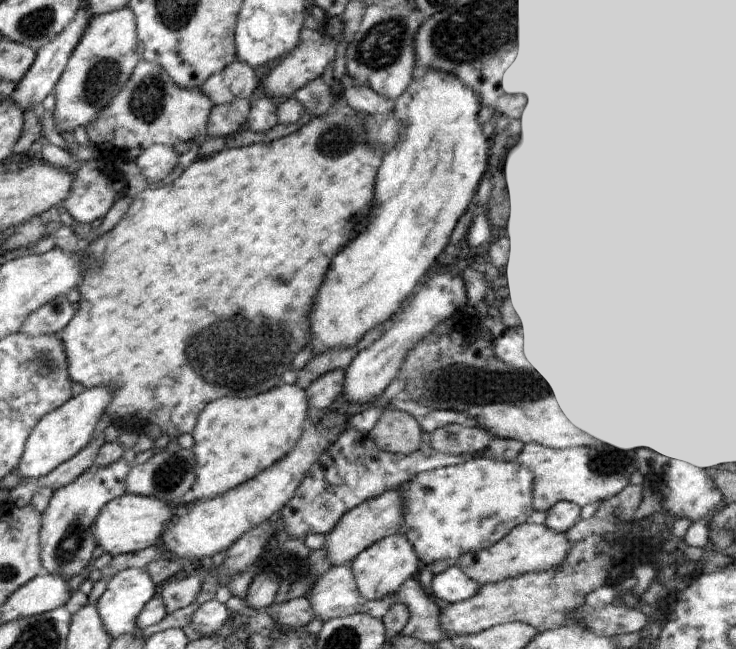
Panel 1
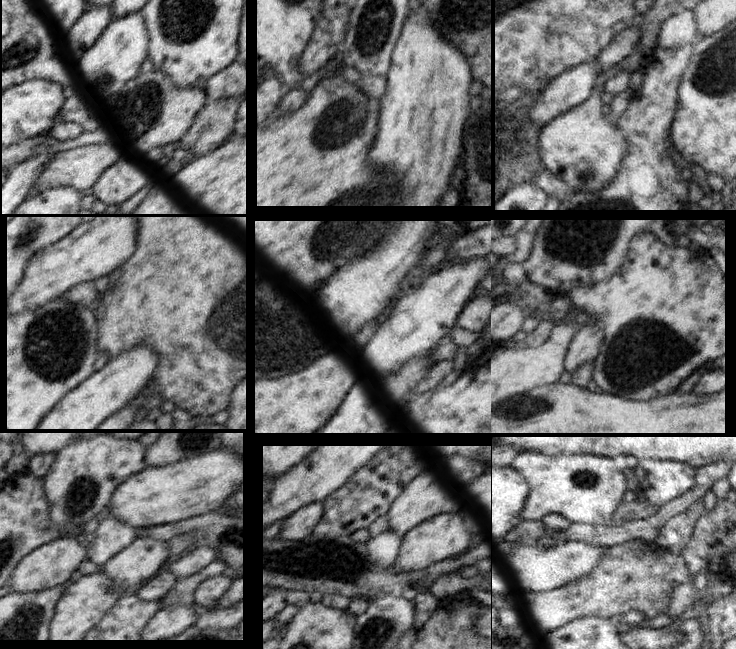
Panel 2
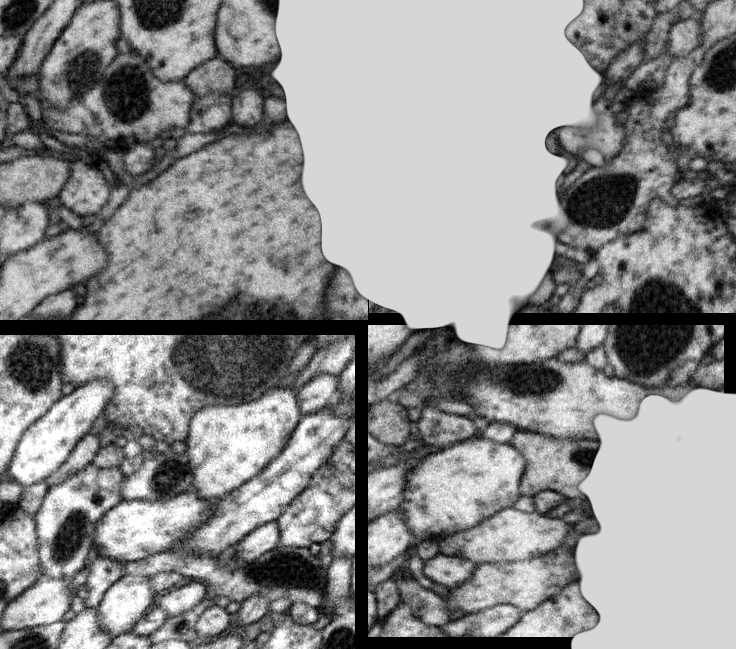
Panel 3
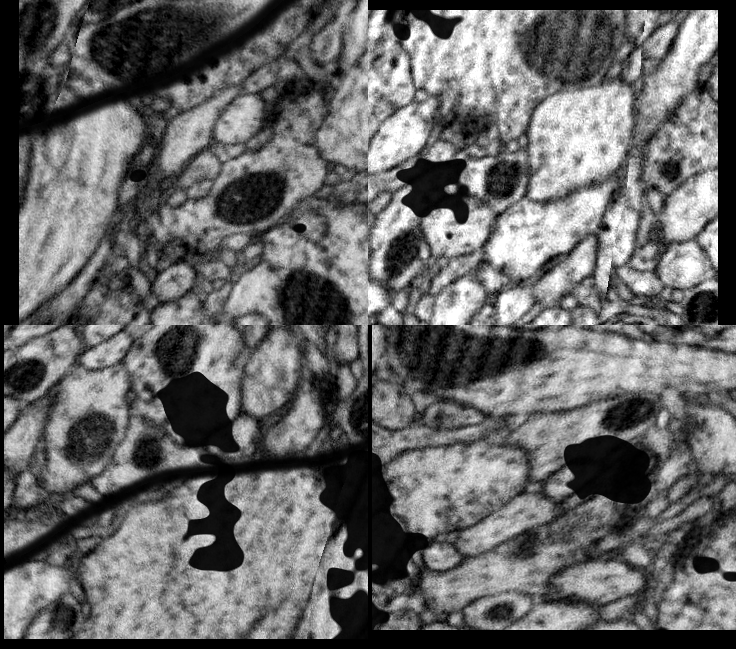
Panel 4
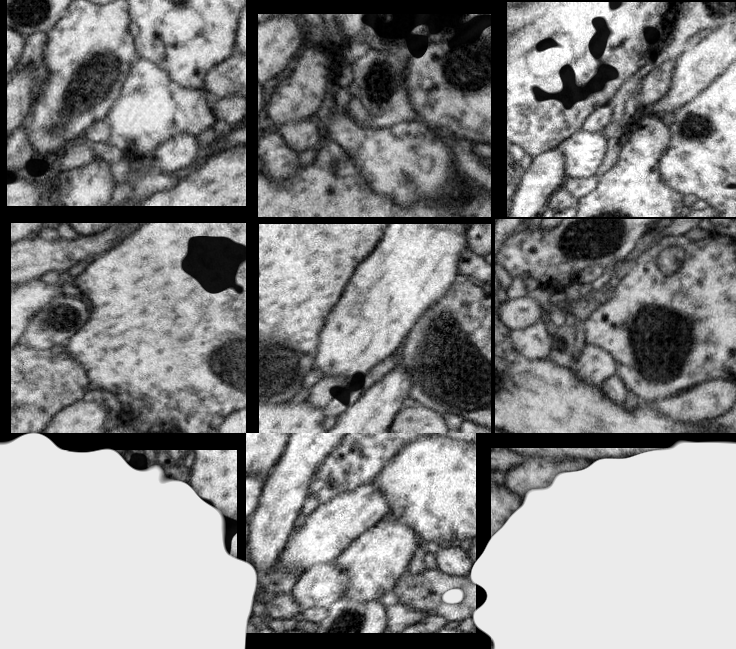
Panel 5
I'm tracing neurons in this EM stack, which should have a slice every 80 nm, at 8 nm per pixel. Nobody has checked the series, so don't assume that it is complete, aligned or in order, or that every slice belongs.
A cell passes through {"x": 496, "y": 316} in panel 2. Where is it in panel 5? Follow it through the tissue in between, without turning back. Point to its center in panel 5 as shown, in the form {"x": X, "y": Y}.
{"x": 515, "y": 315}

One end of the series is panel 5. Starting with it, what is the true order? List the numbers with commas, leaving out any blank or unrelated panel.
5, 4, 1, 3, 2

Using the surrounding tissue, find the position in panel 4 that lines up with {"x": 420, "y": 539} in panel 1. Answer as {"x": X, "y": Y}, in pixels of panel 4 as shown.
{"x": 409, "y": 512}

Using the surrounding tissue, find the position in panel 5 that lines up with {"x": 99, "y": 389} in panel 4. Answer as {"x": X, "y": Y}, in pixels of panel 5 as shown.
{"x": 105, "y": 20}

